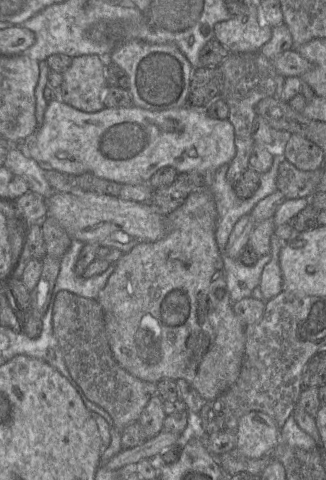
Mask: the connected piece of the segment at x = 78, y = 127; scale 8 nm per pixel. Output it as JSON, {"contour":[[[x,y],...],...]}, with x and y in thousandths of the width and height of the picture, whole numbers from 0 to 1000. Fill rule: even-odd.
{"contour":[[[169,206],[147,213],[132,254],[117,265],[107,279],[92,288],[92,292],[86,292],[83,302],[77,304],[77,315],[95,329],[129,342],[135,348],[150,348],[190,360],[282,360],[307,371],[353,377],[362,381],[423,385],[457,383],[460,373],[472,360],[506,346],[525,346],[537,350],[546,360],[607,358],[613,363],[644,365],[678,346],[706,342],[721,325],[724,306],[715,260],[696,248],[660,248],[644,244],[632,235],[632,225],[598,225],[577,217],[571,221],[537,227],[463,231],[408,217],[393,223],[322,223],[301,233],[258,233],[227,225],[224,221],[199,215],[184,206]]]}

